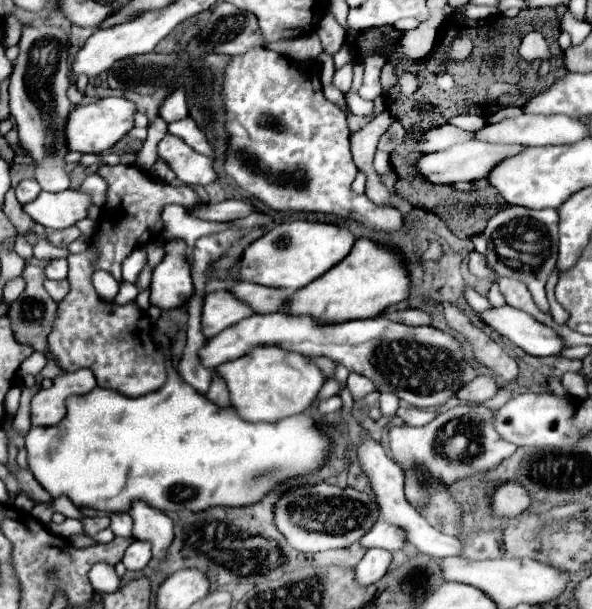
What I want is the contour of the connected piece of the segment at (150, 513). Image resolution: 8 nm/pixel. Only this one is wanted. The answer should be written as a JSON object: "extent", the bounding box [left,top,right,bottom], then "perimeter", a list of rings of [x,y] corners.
{"extent":[130,500,174,558],"perimeter":[[[132,500],[130,516],[134,520],[132,536],[138,540],[148,540],[152,544],[154,558],[164,558],[174,538],[170,516],[166,516],[166,512],[158,508],[148,506],[142,500]]]}

